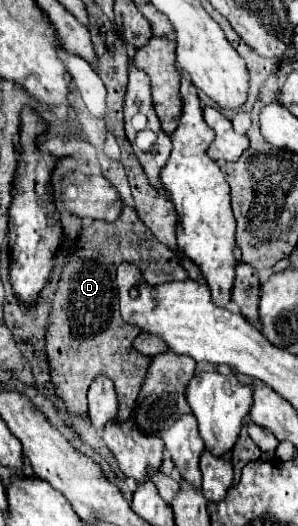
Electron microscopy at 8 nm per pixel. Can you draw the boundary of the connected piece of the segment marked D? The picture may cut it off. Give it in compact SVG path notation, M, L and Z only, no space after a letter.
M124 206L118 222L94 220L84 228L80 248L70 254L70 260L58 282L58 294L54 298L46 338L52 382L56 386L56 394L66 402L68 410L74 414L84 414L88 410L88 386L92 384L94 376L106 374L114 380L120 400L118 418L122 422L130 418L140 386L152 362L152 356L142 356L132 346L134 338L140 334L140 328L126 324L118 312L116 268L124 260L144 268L144 280L148 284L164 284L188 278L186 270L178 264L176 254L160 240L154 240L154 234L138 220L134 208Z

